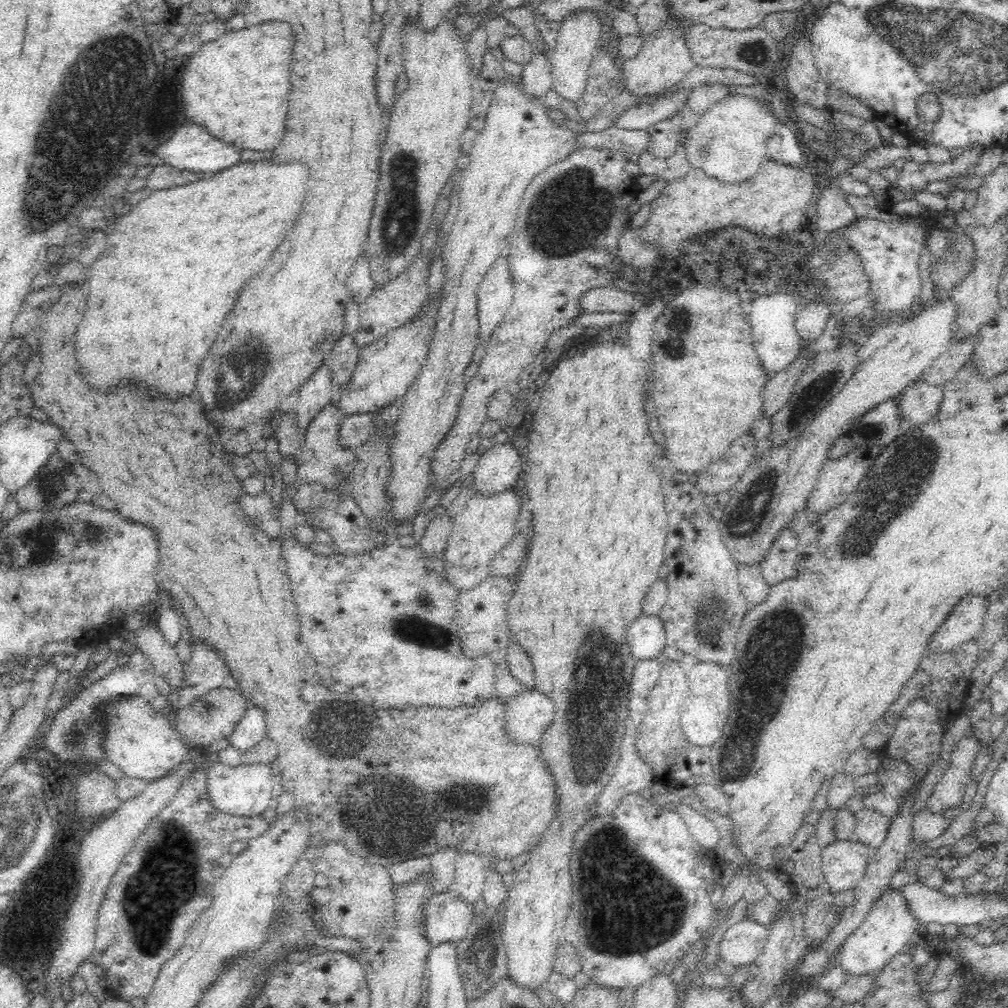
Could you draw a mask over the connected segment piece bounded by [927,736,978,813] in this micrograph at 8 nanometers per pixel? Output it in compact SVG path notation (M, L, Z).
M961 738L949 752L950 766L946 767L940 782L935 784L927 800L927 809L932 813L943 813L948 808L961 804L966 784L971 782L971 770L978 754L978 739Z

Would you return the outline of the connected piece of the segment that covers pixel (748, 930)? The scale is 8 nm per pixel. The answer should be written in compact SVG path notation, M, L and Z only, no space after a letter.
M743 918L732 924L723 934L718 956L734 967L750 966L762 952L768 935L767 925L760 924L754 918Z

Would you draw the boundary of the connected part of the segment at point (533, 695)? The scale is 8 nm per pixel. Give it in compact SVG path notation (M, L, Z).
M536 688L508 698L504 712L506 737L520 744L537 744L554 720L554 703Z

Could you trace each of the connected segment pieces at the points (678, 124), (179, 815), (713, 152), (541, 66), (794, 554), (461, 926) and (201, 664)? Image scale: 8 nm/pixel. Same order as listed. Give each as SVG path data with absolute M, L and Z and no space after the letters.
M676 113L674 116L648 126L646 132L650 135L650 144L648 144L647 152L664 158L675 154L681 140L682 124L684 124L684 119L681 113Z
M201 767L190 773L182 781L180 788L176 791L176 794L170 799L170 802L160 810L160 814L156 818L152 818L146 826L146 830L136 838L136 844L134 848L124 856L124 860L120 862L116 874L112 876L112 880L108 885L106 894L104 895L104 900L102 900L98 912L96 921L96 932L95 932L95 943L88 961L98 964L104 971L104 986L110 986L112 990L120 990L121 992L114 992L116 996L120 997L121 1000L130 1001L131 999L138 997L147 999L150 995L150 991L155 984L156 978L158 977L159 971L162 966L170 960L183 946L186 942L188 932L194 921L208 908L211 903L212 896L212 886L216 880L216 874L213 873L216 867L218 867L218 858L222 854L228 852L230 844L236 840L250 840L255 839L260 836L267 828L270 823L268 823L261 815L252 816L236 816L224 814L218 809L215 809L210 803L210 797L208 796L207 789L207 773Z
M729 94L715 102L689 130L686 160L720 182L744 182L756 174L766 158L766 146L777 122L777 116L759 99Z
M534 49L534 54L528 64L524 65L521 81L526 95L534 99L544 99L546 93L552 90L551 60Z
M787 527L782 534L772 542L766 558L759 565L764 580L769 584L778 584L797 574L799 539Z
M454 890L444 891L443 893L430 894L424 900L424 937L430 941L431 946L439 945L446 941L458 942L466 936L466 930L475 918L472 912L474 904L468 904L458 897Z
M189 637L189 641L191 642L191 656L188 661L183 662L183 683L177 691L171 688L166 698L170 702L170 710L177 710L193 703L199 696L209 693L210 689L223 688L240 692L238 681L232 676L222 655L214 647L200 643L194 637Z

